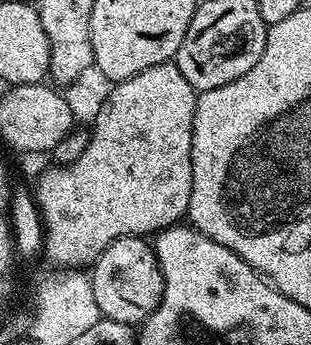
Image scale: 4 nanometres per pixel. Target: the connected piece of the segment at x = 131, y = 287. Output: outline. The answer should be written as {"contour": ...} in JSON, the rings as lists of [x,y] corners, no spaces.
{"contour":[[[120,237],[112,241],[103,255],[93,262],[91,280],[101,316],[134,327],[140,326],[155,312],[163,293],[161,268],[152,244],[145,237]]]}

